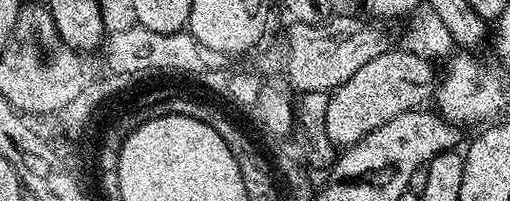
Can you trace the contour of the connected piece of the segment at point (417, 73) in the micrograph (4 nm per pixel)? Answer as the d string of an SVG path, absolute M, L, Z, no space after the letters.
M388 48L385 54L378 55L365 66L361 66L360 70L353 74L353 78L349 78L328 97L325 120L328 139L338 147L350 147L365 134L372 133L378 126L383 126L397 115L424 107L426 105L424 103L432 99L434 82L437 78L437 72L434 72L432 66L430 59L421 58L404 48L398 48L398 50Z

